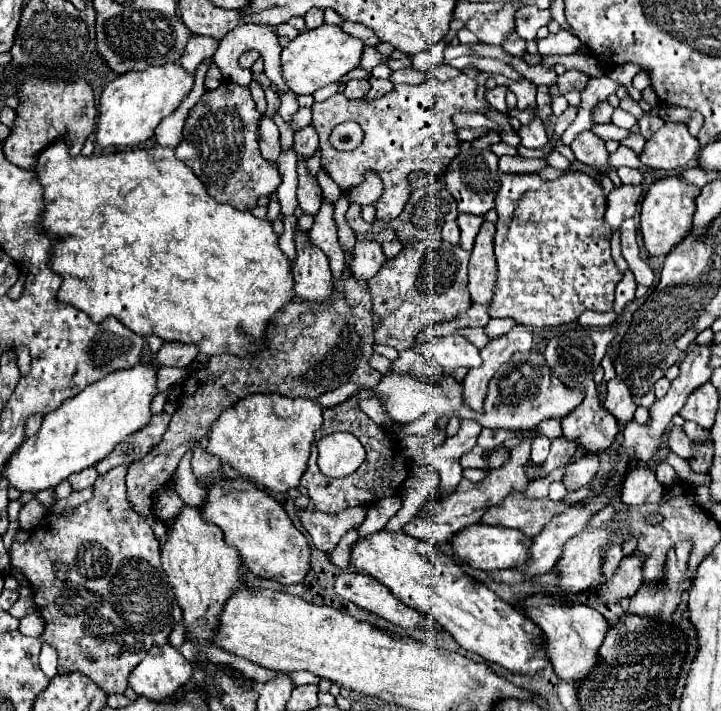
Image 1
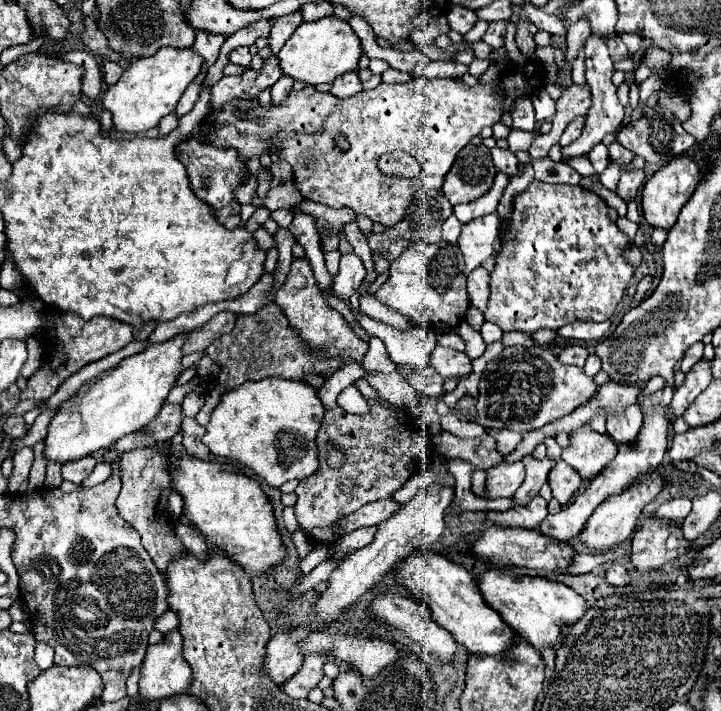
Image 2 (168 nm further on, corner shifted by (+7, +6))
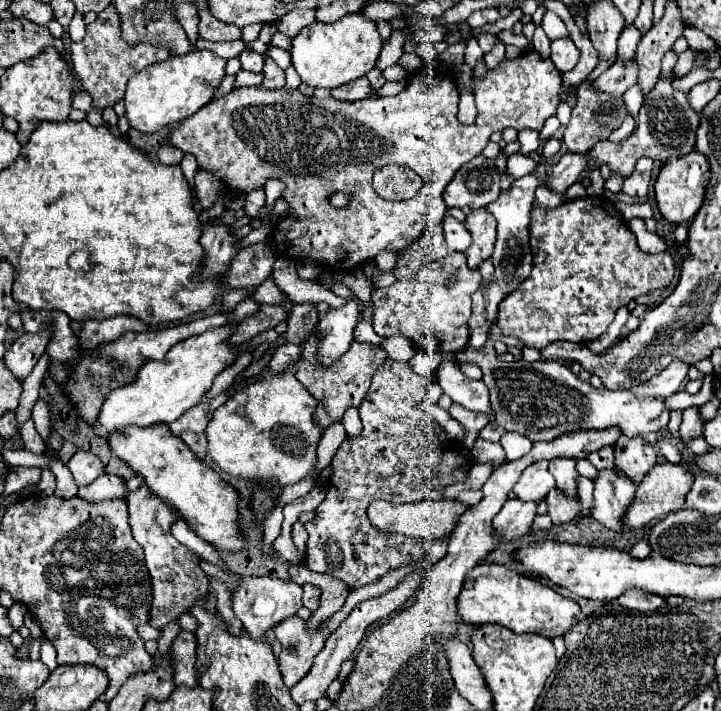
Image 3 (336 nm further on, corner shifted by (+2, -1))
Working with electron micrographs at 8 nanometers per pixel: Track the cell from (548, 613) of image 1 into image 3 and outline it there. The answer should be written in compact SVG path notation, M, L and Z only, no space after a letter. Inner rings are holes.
M478 564L468 572L462 592L458 596L458 614L464 622L470 624L502 624L512 632L534 632L544 634L546 638L562 636L570 626L576 624L580 614L580 606L556 594L550 586L544 586L528 576L516 574L516 570L508 570L496 564Z

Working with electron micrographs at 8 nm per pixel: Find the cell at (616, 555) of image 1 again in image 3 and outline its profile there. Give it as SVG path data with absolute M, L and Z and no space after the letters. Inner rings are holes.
M626 590L622 598L618 598L618 604L632 610L656 610L664 606L664 598L658 598L654 594L646 594L642 590Z

